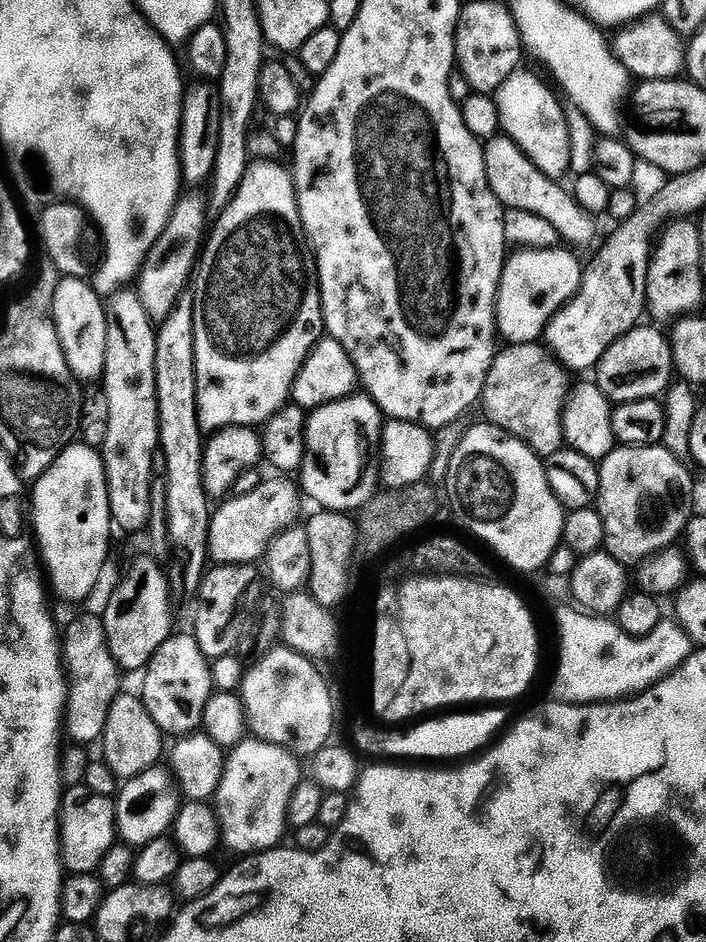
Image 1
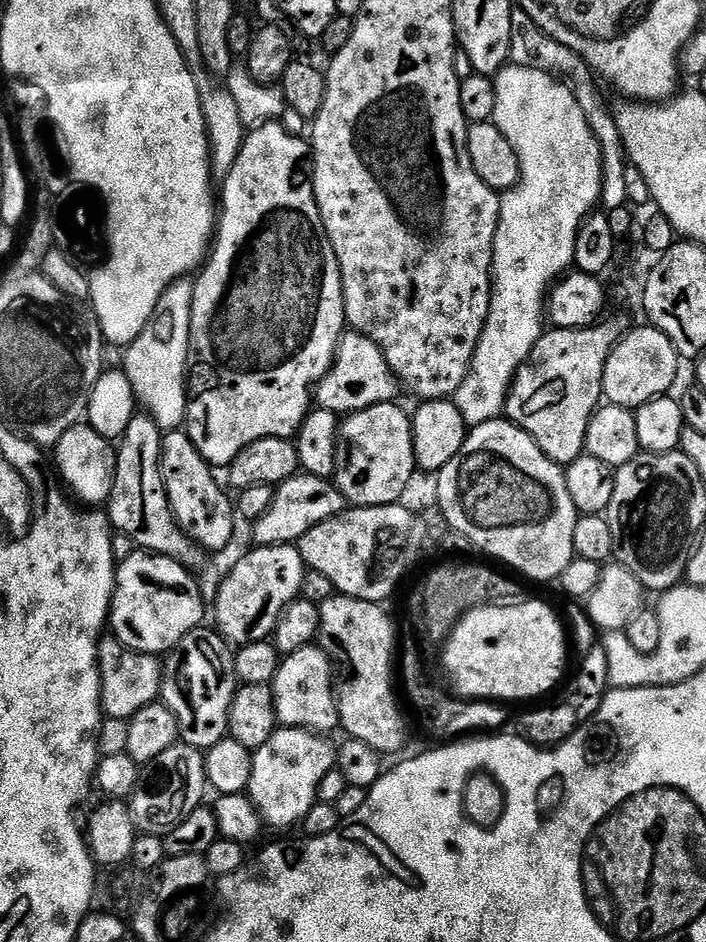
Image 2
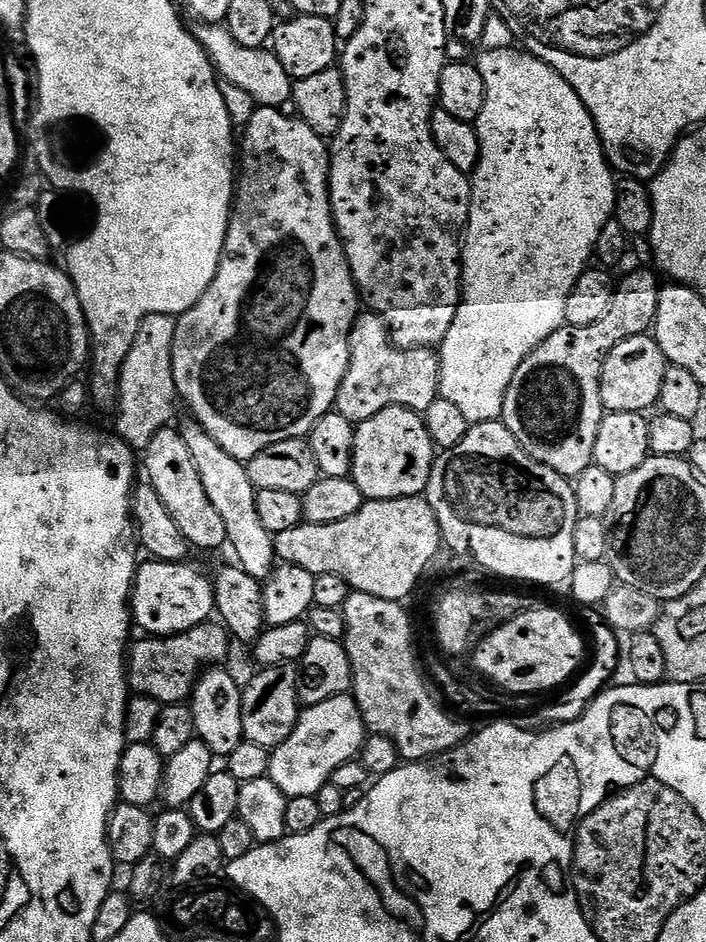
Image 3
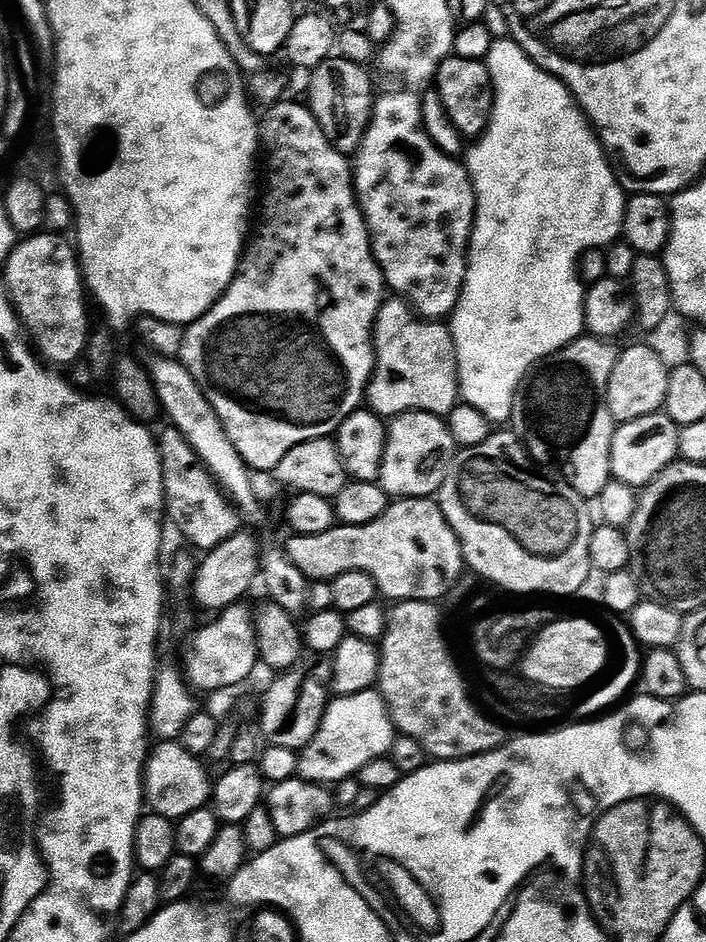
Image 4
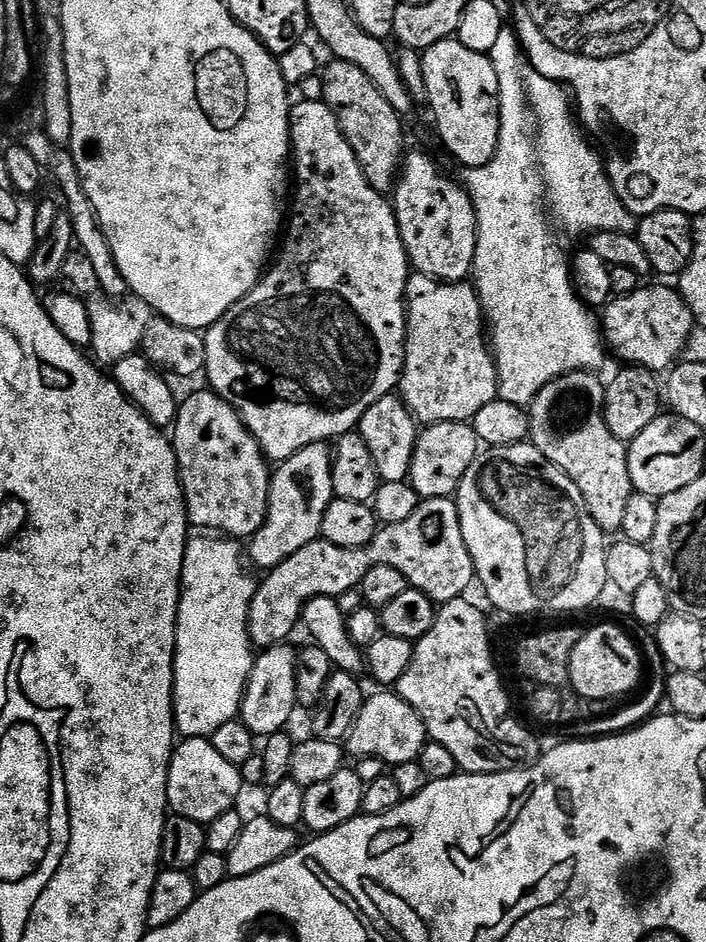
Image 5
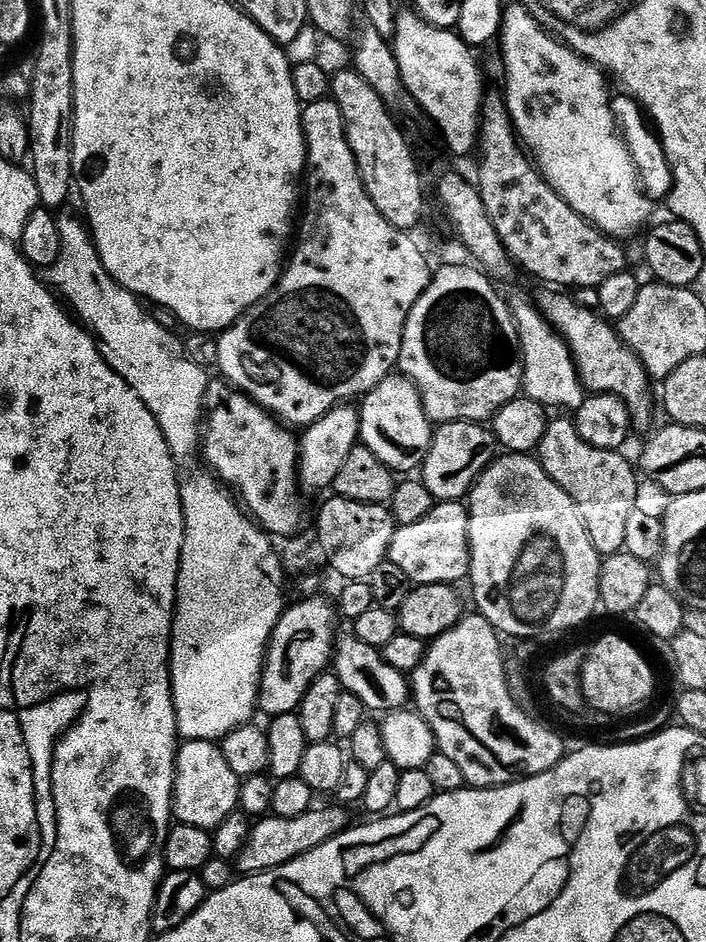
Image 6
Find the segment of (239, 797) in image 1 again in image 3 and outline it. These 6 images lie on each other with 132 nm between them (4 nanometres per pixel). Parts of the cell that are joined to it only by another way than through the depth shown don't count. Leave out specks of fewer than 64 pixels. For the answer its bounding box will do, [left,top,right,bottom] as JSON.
[268,694,365,798]

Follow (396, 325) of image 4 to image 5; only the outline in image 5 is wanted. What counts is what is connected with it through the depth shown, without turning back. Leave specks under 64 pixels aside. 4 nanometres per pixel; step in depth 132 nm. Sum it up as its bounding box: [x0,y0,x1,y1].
[398,275,497,426]

